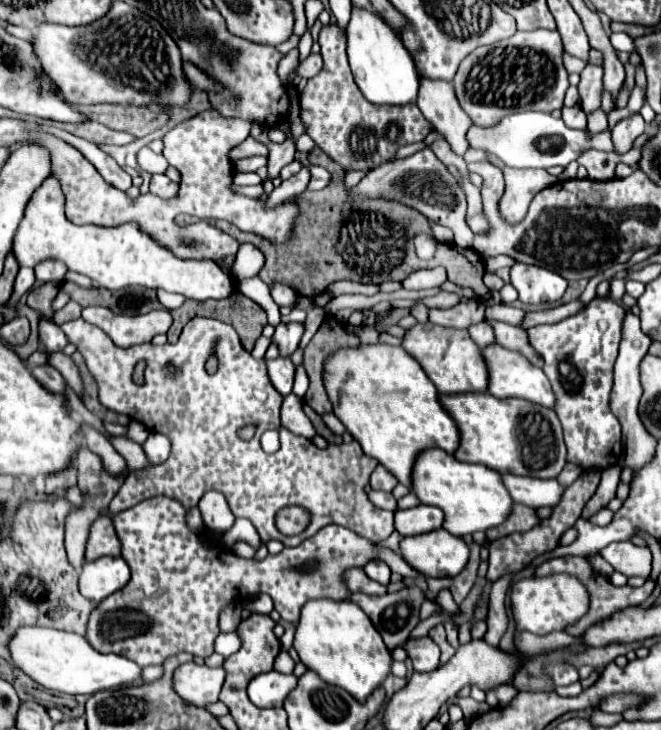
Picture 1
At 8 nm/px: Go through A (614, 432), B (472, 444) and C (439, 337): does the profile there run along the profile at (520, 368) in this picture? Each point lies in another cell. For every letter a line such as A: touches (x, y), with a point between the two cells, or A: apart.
A: touches (551, 385)
B: touches (521, 398)
C: touches (486, 368)

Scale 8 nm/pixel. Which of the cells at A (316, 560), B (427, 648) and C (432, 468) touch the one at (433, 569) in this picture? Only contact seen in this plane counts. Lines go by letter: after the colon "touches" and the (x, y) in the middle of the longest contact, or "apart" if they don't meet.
A: touches (410, 563)
B: apart
C: touches (452, 533)

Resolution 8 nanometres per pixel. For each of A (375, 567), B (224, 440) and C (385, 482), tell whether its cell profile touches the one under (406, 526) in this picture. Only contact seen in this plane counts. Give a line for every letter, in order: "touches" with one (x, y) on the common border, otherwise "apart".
A: apart
B: touches (393, 521)
C: apart

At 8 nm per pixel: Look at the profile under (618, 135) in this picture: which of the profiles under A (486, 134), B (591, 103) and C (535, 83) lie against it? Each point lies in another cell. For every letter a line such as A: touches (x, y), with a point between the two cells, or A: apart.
A: touches (611, 140)
B: apart
C: apart

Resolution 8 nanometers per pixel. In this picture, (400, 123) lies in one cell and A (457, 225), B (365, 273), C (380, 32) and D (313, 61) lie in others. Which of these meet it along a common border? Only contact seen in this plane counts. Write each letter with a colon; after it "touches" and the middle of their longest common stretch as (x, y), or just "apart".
A: touches (378, 165)
B: touches (331, 158)
C: touches (358, 86)
D: touches (321, 68)

